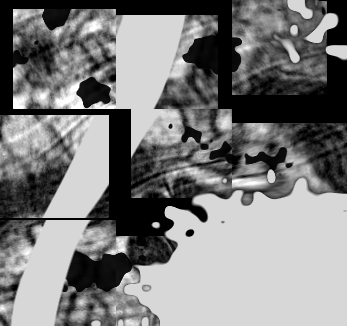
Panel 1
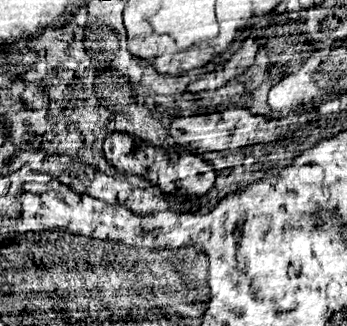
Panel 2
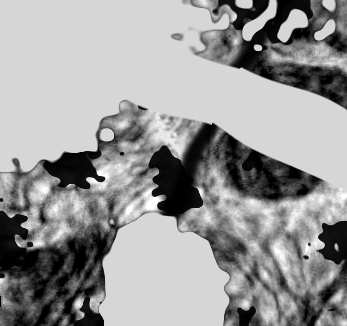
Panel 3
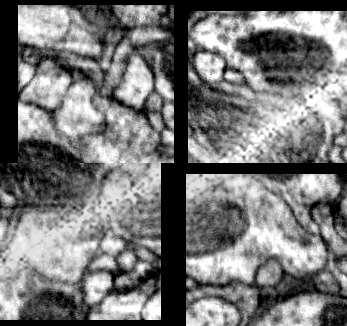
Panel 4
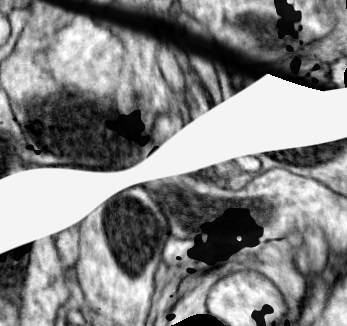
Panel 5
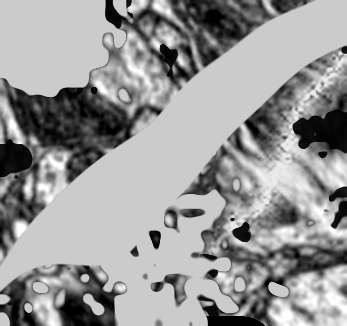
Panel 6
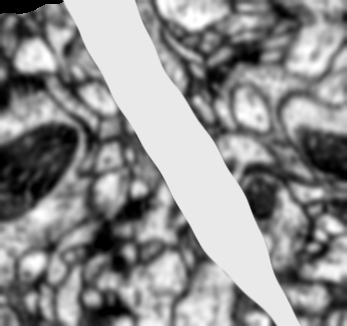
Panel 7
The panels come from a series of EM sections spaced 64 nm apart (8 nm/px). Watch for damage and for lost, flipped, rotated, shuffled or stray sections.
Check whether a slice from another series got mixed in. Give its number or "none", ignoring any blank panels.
2

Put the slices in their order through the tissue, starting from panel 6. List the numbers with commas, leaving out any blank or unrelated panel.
6, 4, 5, 1, 3, 7

